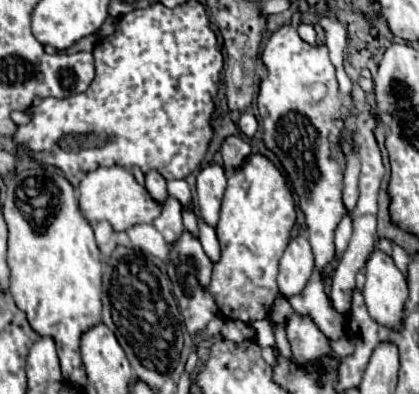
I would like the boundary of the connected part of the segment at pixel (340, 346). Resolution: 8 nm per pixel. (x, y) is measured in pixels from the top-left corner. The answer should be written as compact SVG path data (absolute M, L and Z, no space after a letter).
M338 339L338 341L330 341L336 355L340 357L346 357L346 355L352 355L354 353L354 345L350 343L350 339Z

